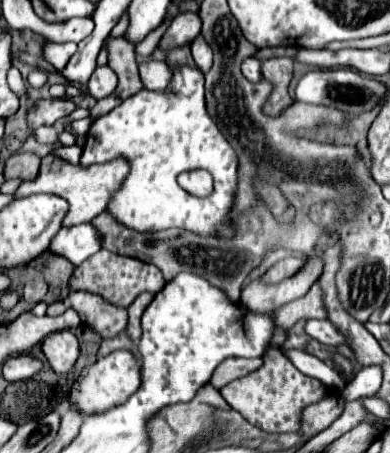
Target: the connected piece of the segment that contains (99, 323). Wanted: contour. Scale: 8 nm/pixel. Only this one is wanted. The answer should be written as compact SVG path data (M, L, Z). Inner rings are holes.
M71 291L65 303L75 309L81 321L103 339L115 337L127 327L127 309L115 307L95 293Z

